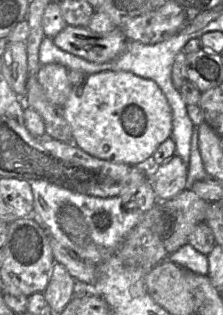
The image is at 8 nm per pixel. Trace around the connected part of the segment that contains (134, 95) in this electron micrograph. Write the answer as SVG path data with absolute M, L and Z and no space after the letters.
M128 71L87 75L81 84L71 88L61 110L70 126L73 143L92 156L114 163L137 165L150 158L172 134L172 111L162 90L153 80Z

